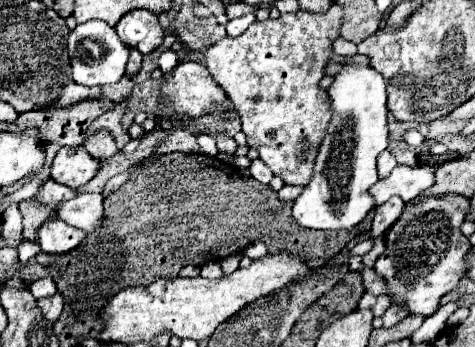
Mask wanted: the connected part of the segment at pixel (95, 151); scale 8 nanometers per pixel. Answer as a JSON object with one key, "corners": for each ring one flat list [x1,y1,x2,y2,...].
{"corners":[[100,130,100,132,96,132,90,140,86,140,84,148,90,152,92,158,96,158,96,160,100,160,100,162,110,160,110,158,118,152,112,136,110,136,106,130]]}

